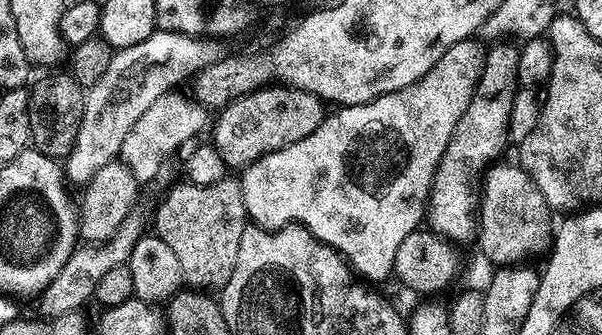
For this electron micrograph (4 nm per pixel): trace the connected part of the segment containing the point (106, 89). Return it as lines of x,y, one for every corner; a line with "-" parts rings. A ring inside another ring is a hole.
155,30
151,36
144,38
144,42
136,42
136,46
122,48
115,51
112,62
108,62
108,71
96,86
85,89
83,102
83,118
80,122
79,132
76,134
75,144
64,157
64,176
71,185
80,184
86,186
100,169
119,159
124,138
128,138
128,130
136,126
136,121
144,115
144,110
152,106
161,96
167,95
181,80
189,81
194,73
199,72
198,64
206,60
210,52
202,48
202,44
190,44
190,36
184,36
176,32
164,32

